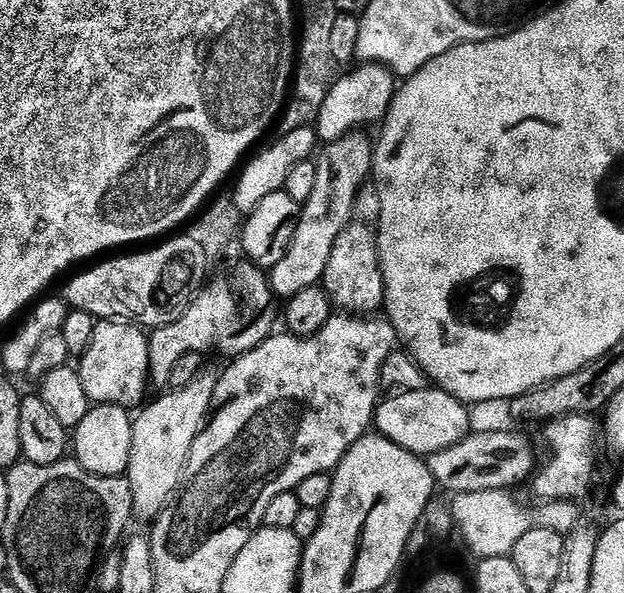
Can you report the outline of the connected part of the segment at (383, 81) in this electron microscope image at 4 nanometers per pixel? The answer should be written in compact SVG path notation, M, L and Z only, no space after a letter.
M363 63L363 64L360 64L358 67L360 69L352 68L350 71L347 71L347 72L352 71L352 73L347 73L344 75L344 77L342 74L342 76L340 76L338 80L336 80L335 84L332 85L331 90L329 91L329 95L325 95L325 103L324 105L322 105L321 111L317 115L317 119L315 120L315 124L313 126L317 134L318 140L320 142L330 143L330 142L336 141L337 139L341 139L343 136L345 136L346 133L352 133L354 131L359 131L359 130L362 130L364 127L367 127L363 125L371 125L374 123L374 121L375 121L375 124L382 122L383 118L386 117L387 113L391 110L391 100L395 97L395 94L397 92L397 78L395 74L392 73L391 70L386 69L385 66L376 65L374 63Z

